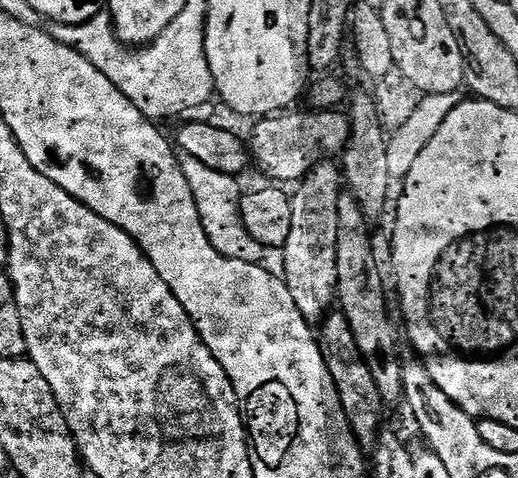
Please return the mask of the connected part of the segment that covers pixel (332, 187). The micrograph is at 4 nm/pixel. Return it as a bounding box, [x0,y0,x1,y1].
[282,159,342,323]

